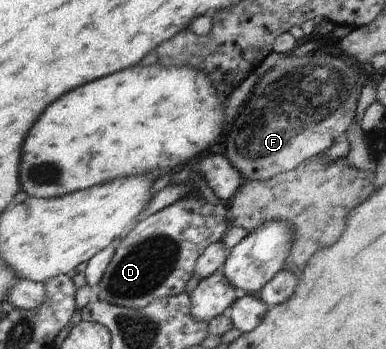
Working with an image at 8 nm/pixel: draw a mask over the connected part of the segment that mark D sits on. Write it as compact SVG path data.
M199 191L192 192L137 222L127 236L121 238L119 247L95 289L96 297L120 307L140 309L158 298L174 297L185 293L185 286L195 276L196 266L203 252L213 243L223 240L223 236L231 226L230 210L227 210L225 205L211 204L203 199Z

